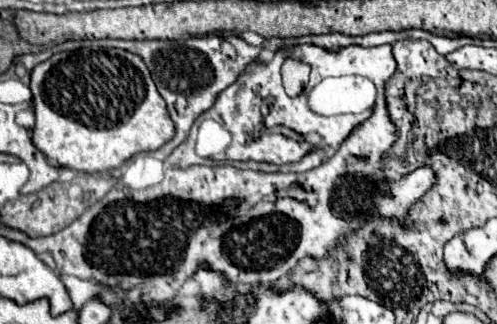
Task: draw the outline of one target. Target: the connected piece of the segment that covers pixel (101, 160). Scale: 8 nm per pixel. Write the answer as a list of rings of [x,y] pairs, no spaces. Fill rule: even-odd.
[[[123,49],[57,53],[31,71],[29,87],[35,109],[33,145],[57,167],[83,173],[109,171],[141,151],[159,149],[175,133],[143,59]]]

